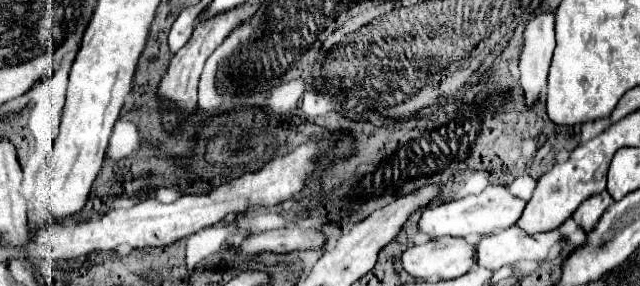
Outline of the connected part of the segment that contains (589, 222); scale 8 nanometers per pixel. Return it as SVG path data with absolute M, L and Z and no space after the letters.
M605 190L605 192L601 192L599 196L587 198L587 200L575 210L573 220L575 220L585 232L591 232L591 230L597 226L599 218L605 214L605 210L607 210L611 204L613 204L613 200L611 200L611 196L607 196L607 190Z

